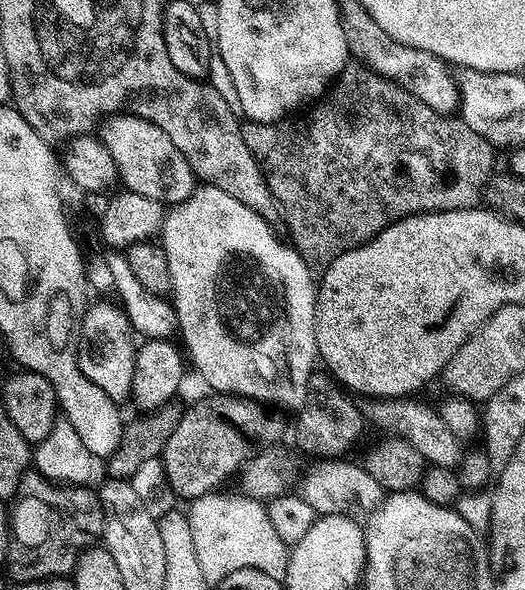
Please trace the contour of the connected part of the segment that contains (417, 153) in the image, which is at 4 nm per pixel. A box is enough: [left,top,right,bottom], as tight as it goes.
[241,61,495,273]

